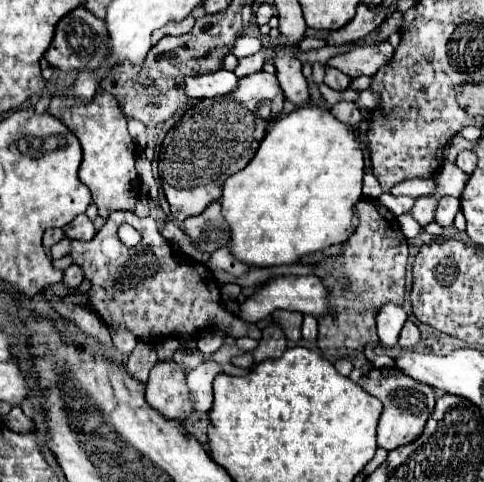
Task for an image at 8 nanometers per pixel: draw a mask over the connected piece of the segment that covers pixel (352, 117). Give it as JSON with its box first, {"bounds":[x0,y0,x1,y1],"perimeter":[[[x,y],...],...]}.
{"bounds":[331,102,361,126],"perimeter":[[[339,102],[331,108],[331,112],[335,114],[335,118],[339,118],[339,122],[347,124],[347,126],[359,126],[361,124],[361,112],[355,108],[353,102]]]}

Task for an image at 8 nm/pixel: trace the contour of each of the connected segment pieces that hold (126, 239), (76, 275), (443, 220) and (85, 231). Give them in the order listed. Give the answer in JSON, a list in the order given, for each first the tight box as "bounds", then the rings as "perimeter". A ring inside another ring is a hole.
[{"bounds":[119,224,141,247],"perimeter":[[[122,224],[119,228],[119,238],[127,247],[133,247],[141,241],[141,234],[131,225]]]},{"bounds":[63,264,83,288],"perimeter":[[[71,264],[65,272],[63,272],[63,286],[67,286],[67,288],[77,288],[79,284],[83,282],[83,272],[75,266],[75,264]]]},{"bounds":[435,196,459,228],"perimeter":[[[443,196],[439,198],[439,204],[435,208],[435,222],[441,228],[447,228],[453,224],[453,218],[457,212],[459,212],[459,198]]]},{"bounds":[65,214,95,240],"perimeter":[[[79,214],[75,220],[71,220],[71,224],[67,224],[65,228],[65,236],[67,238],[73,238],[73,240],[91,240],[95,236],[95,228],[93,228],[93,222],[85,216],[85,214]]]}]

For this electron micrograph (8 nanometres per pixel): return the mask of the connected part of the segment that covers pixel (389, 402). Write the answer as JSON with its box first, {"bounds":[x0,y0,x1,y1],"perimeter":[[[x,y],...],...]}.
{"bounds":[359,368,435,450],"perimeter":[[[373,368],[359,380],[359,386],[383,402],[383,414],[377,426],[377,444],[381,448],[395,450],[397,446],[413,442],[423,432],[435,406],[435,392],[431,386],[405,376],[397,368]]]}

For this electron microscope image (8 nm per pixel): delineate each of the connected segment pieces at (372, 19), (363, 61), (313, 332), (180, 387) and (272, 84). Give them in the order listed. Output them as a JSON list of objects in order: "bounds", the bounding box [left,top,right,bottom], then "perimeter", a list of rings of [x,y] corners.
[{"bounds":[327,2,387,46],"perimeter":[[[363,2],[357,8],[357,14],[351,22],[347,22],[339,30],[327,32],[327,44],[329,46],[343,46],[349,42],[357,42],[365,38],[371,30],[375,30],[387,16],[387,10],[377,6],[377,8],[367,8]]]},{"bounds":[327,42,393,78],"perimeter":[[[377,42],[371,46],[355,46],[345,54],[333,56],[327,64],[345,72],[351,78],[357,76],[373,76],[383,64],[387,64],[393,56],[393,46],[389,42]]]},{"bounds":[303,316,317,342],"perimeter":[[[305,316],[303,318],[303,338],[309,342],[317,340],[317,320],[313,316]]]},{"bounds":[145,360,191,422],"perimeter":[[[173,360],[155,364],[145,384],[145,400],[163,418],[185,422],[191,414],[185,372]]]},{"bounds":[159,72,283,222],"perimeter":[[[267,72],[241,78],[239,88],[227,96],[203,98],[191,106],[167,132],[159,154],[159,178],[171,214],[183,222],[189,216],[201,214],[211,202],[217,202],[223,182],[251,162],[259,148],[259,138],[267,132],[269,122],[279,118],[281,110],[283,92],[277,84],[277,76]]]}]

